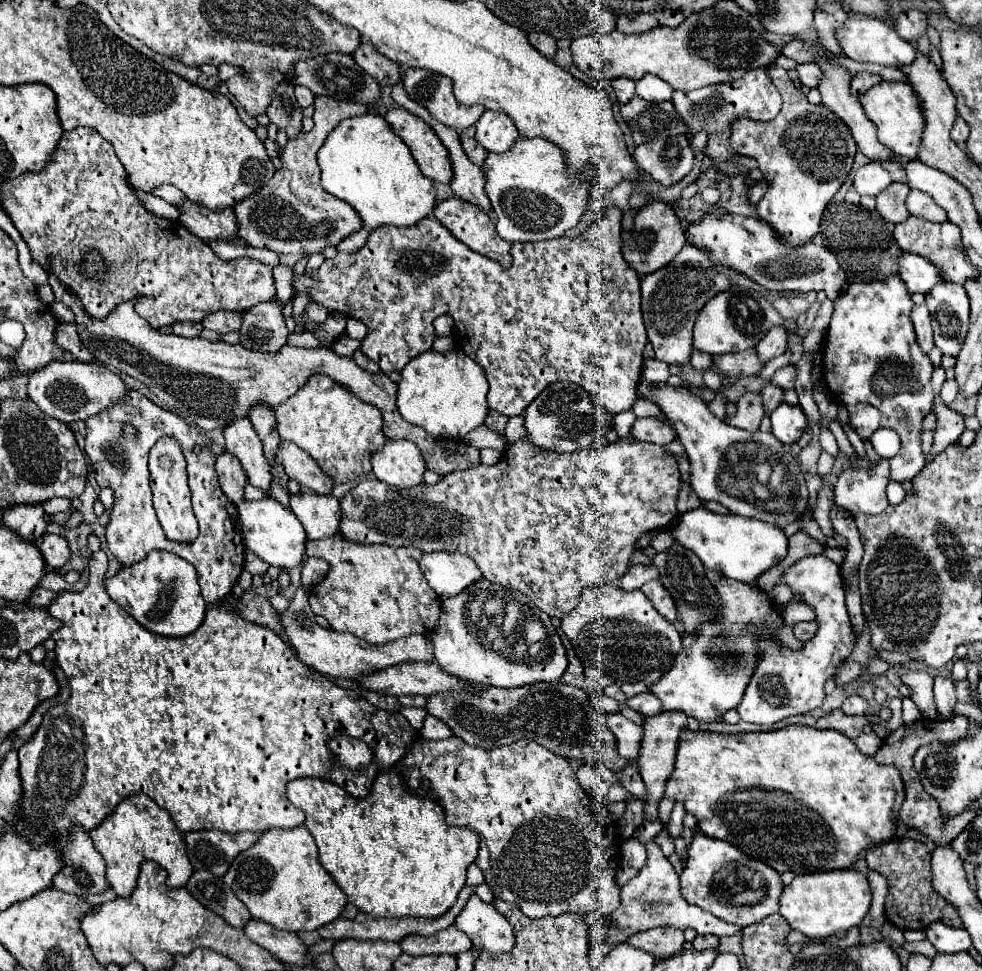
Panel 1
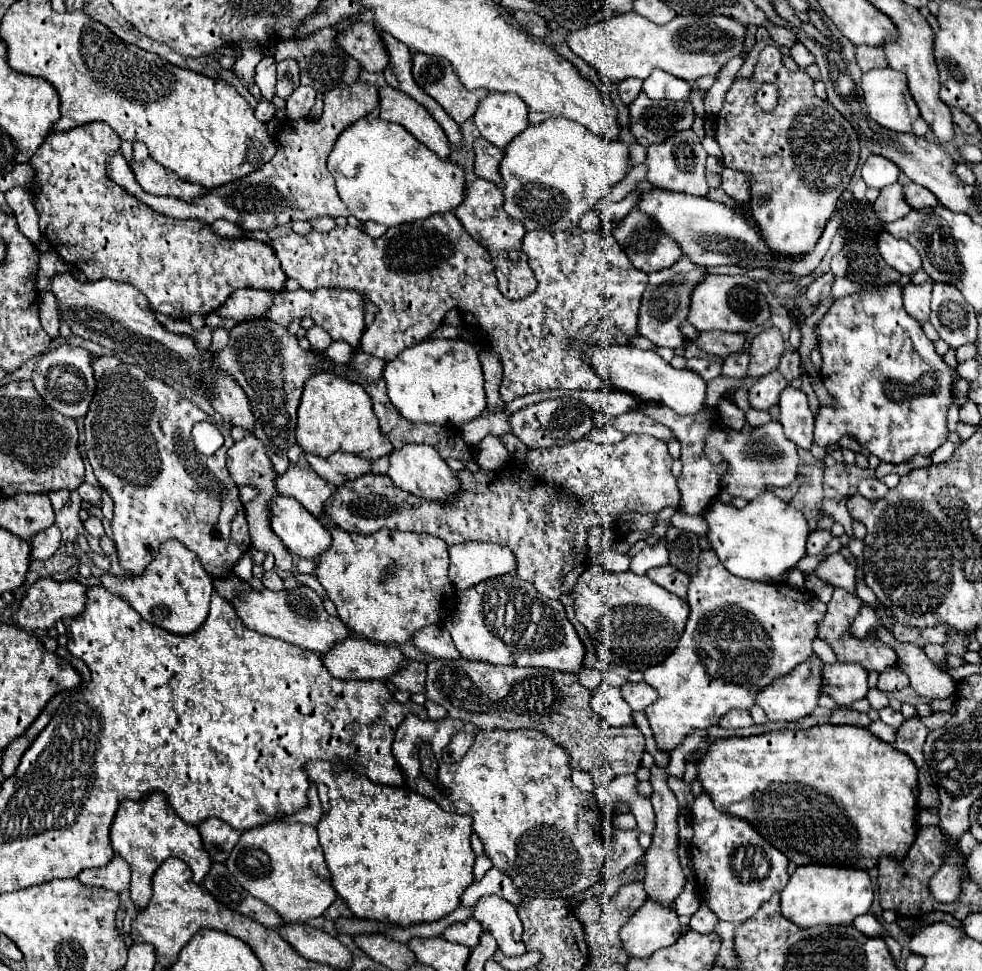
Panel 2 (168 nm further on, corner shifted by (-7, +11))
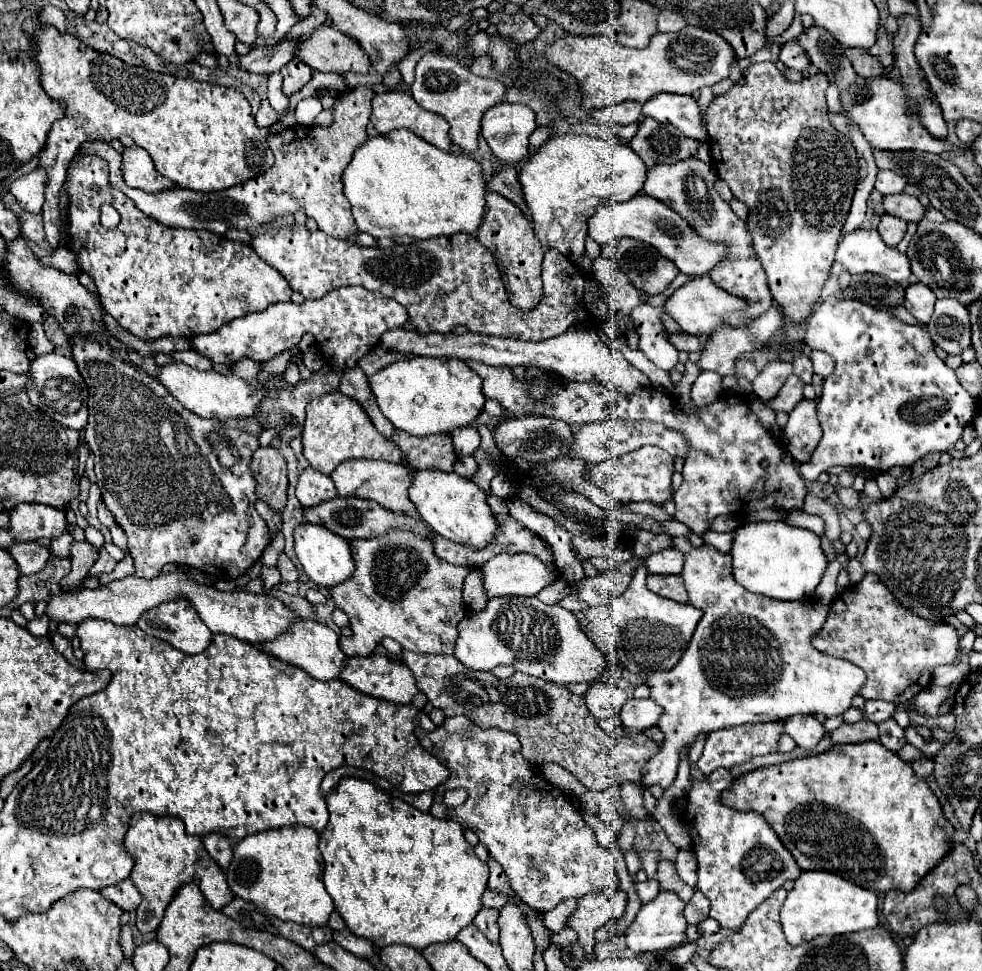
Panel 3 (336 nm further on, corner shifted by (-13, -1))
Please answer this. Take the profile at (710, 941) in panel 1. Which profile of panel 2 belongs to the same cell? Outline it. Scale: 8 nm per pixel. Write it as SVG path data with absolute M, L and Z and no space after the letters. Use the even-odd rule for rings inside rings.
M702 901L700 909L692 915L690 929L696 931L696 933L712 933L716 925L718 925L718 917L710 911L710 907L706 905L706 901Z

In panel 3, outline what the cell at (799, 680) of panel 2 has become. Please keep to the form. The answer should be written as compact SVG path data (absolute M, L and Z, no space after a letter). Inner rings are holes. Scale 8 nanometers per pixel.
M796 715L784 721L786 733L796 741L798 747L802 749L814 749L820 739L824 737L824 727L820 721L814 719L814 715Z

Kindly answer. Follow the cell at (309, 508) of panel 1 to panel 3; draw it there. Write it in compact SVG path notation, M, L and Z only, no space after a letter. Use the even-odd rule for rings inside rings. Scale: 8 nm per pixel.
M306 467L300 473L296 485L296 497L302 507L314 507L322 501L334 499L336 495L338 495L336 487L328 475L318 473L314 467Z

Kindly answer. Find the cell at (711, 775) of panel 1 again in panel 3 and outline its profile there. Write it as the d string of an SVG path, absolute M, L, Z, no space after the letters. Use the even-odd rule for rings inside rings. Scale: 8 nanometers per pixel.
M878 741L838 745L838 749L832 747L814 757L746 773L734 781L730 791L722 793L722 803L732 809L762 813L804 871L828 871L876 893L890 889L912 891L922 877L948 855L954 833L952 823L946 821L942 805L928 783L916 777L910 763L902 761L896 753L888 753ZM846 833L850 833L850 837L860 833L860 837L850 843Z

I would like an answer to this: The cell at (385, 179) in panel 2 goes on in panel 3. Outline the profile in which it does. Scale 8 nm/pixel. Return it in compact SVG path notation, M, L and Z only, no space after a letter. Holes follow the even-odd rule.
M396 129L396 131L390 131L386 135L376 135L376 137L370 137L362 147L356 149L354 153L354 159L350 161L350 165L346 167L344 171L344 195L348 197L350 205L352 205L352 215L356 219L356 225L362 233L370 233L372 237L402 237L402 235L410 235L410 237L416 237L416 239L432 239L432 237L448 237L448 235L456 235L456 233L474 233L480 225L482 225L482 217L486 213L486 181L484 181L484 175L482 175L482 167L476 159L460 153L448 153L448 151L442 151L434 145L430 145L428 141L424 141L422 137L414 135L412 131L408 129Z

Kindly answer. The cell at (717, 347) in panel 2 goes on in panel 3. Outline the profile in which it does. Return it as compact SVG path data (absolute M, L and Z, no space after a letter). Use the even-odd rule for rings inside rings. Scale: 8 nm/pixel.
M666 331L666 337L678 351L686 351L686 353L692 353L692 351L700 353L700 349L704 349L704 341L706 341L704 335L690 335L690 333L682 333L682 331L678 331L678 333Z

